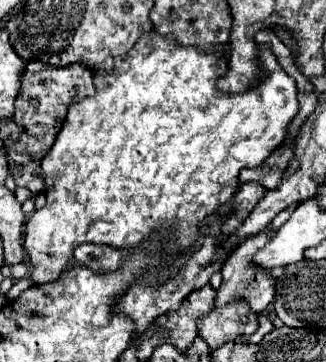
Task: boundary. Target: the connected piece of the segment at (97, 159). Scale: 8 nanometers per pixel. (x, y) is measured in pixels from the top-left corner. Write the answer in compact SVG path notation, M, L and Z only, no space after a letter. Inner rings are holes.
M149 30L142 33L139 42L136 42L135 48L127 54L127 58L115 60L115 68L111 72L93 72L95 94L87 96L87 98L79 98L69 106L63 128L57 134L55 144L51 146L51 150L47 152L47 156L43 158L43 164L41 164L43 174L45 174L45 184L47 184L47 190L45 190L47 204L41 210L35 210L33 216L25 224L25 248L31 258L31 266L33 266L31 280L35 284L45 284L45 282L57 280L61 270L65 268L67 260L73 256L73 250L81 242L95 242L95 244L105 242L105 244L111 244L111 246L123 250L123 248L135 246L137 242L147 238L153 228L165 226L167 222L171 222L175 228L175 232L173 232L175 242L169 244L169 250L165 250L165 258L169 260L171 252L177 252L179 248L189 248L197 240L199 224L203 222L203 218L211 216L221 204L225 204L227 200L233 198L233 194L237 192L239 187L239 170L259 166L285 140L289 124L299 112L295 80L283 70L283 66L279 64L279 60L271 52L271 46L263 44L263 46L259 46L259 68L263 70L263 78L257 84L253 84L249 90L245 90L243 94L225 94L217 88L217 82L229 70L229 56L231 56L231 44L215 44L213 50L209 52L209 50L203 50L197 46L177 44L177 40L173 40L173 36L161 36L157 30Z

